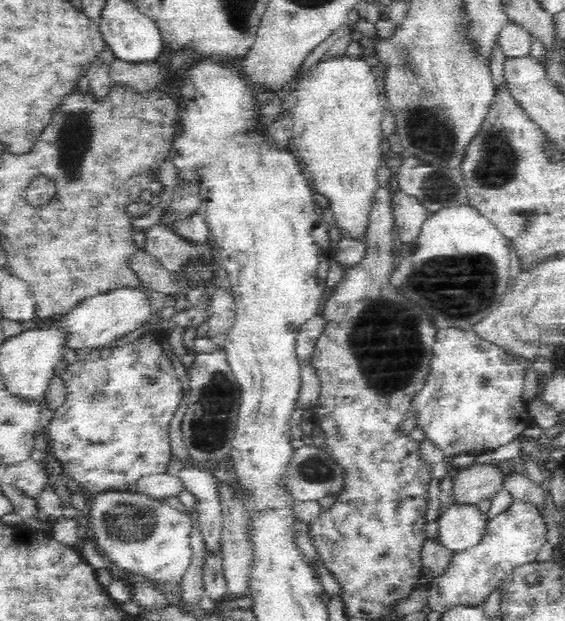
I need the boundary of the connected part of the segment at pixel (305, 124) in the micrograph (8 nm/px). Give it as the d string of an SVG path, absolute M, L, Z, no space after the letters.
M338 56L310 68L310 72L295 87L298 94L294 107L290 147L298 156L311 188L328 199L328 207L334 215L335 226L340 229L341 238L350 240L363 240L367 235L374 196L380 188L376 174L384 164L387 149L380 126L384 117L381 88L371 69L370 60L363 56L359 58Z

